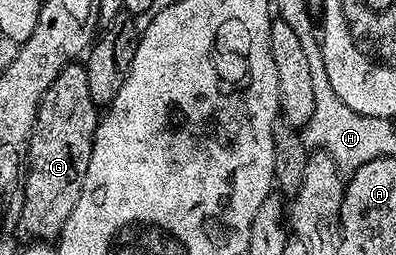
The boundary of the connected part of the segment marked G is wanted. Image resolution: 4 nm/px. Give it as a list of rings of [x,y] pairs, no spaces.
[[[85,64],[65,65],[60,71],[60,75],[56,75],[52,87],[48,87],[48,91],[42,96],[42,102],[38,105],[36,123],[30,136],[28,160],[24,165],[21,232],[31,233],[34,236],[31,238],[34,239],[61,238],[64,223],[68,223],[68,215],[72,215],[72,207],[76,207],[76,203],[80,199],[84,175],[88,171],[88,163],[94,146],[94,132],[99,120],[99,106],[94,104],[92,95],[88,95],[88,75]]]

